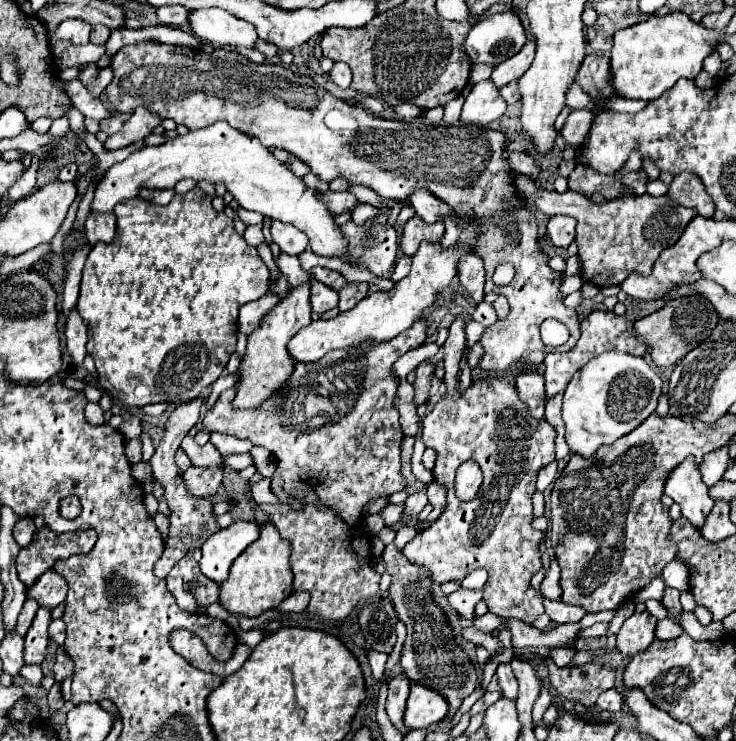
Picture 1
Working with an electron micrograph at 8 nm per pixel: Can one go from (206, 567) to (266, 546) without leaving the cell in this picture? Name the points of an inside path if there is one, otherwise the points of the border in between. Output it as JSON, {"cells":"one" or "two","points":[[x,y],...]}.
{"cells":"two","points":[[220,585],[228,579],[230,568],[239,559],[240,554],[259,539],[259,526]]}

